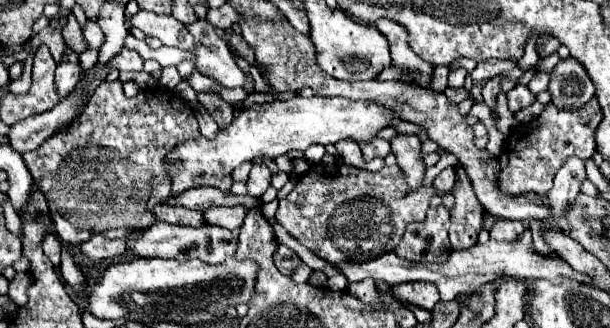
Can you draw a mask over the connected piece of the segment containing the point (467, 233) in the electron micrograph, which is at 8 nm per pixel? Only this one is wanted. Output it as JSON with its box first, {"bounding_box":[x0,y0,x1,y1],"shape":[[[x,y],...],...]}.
{"bounding_box":[449,163,483,249],"shape":[[[461,163],[453,165],[457,183],[453,189],[455,205],[451,209],[451,229],[449,239],[453,249],[467,249],[477,243],[477,233],[483,225],[483,207],[477,203],[477,197],[473,195],[473,185],[469,183],[469,175],[465,175],[465,169]]]}

